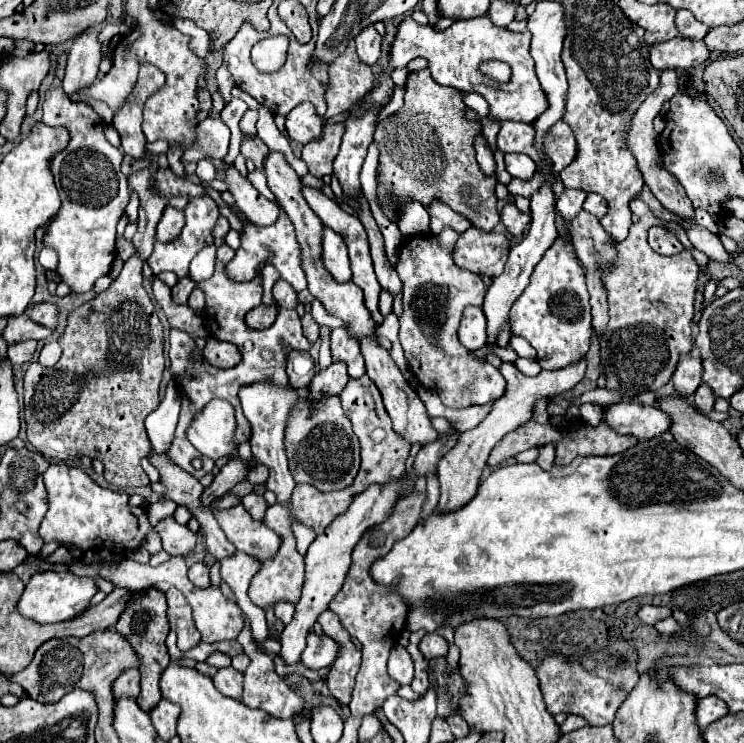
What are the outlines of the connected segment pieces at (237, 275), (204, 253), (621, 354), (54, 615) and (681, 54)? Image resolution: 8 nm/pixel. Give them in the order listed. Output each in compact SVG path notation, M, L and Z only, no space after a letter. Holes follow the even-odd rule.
M281 212L279 220L273 226L267 226L267 228L245 226L245 232L241 236L241 246L239 246L235 258L227 266L229 278L235 280L235 282L249 282L249 280L255 278L257 266L261 262L273 264L279 270L279 274L283 276L283 280L287 280L297 292L305 290L307 280L305 280L303 268L301 268L301 250L299 250L299 244L297 244L297 238L295 238L295 230L291 226L291 220L283 212Z
M205 246L193 260L191 260L191 270L189 276L195 282L201 282L203 278L211 276L211 272L215 270L215 246Z
M633 200L629 206L639 222L629 228L627 240L615 246L617 258L603 272L601 284L607 290L609 322L599 340L603 374L607 378L605 388L627 398L665 386L679 358L691 352L691 320L699 276L699 266L691 256L693 246L685 230L679 224L655 218L641 200ZM651 226L663 226L673 232L685 250L675 256L653 252L647 244L647 230Z
M39 572L35 576L31 576L29 584L25 586L25 592L19 600L17 610L41 624L49 624L49 622L63 622L63 620L71 620L79 614L83 614L89 608L91 598L97 592L97 584L93 578L83 578L83 576L75 576L73 572Z
M677 36L673 40L655 44L651 48L651 64L657 70L663 70L663 68L687 70L703 64L709 56L711 52L703 40L691 40L685 36Z

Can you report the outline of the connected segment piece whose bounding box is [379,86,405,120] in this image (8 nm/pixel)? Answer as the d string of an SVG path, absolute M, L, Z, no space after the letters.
M397 86L395 92L393 92L393 98L391 98L391 104L387 110L383 110L383 114L379 114L379 120L387 118L387 114L393 114L399 106L403 106L403 94L405 94L405 86Z

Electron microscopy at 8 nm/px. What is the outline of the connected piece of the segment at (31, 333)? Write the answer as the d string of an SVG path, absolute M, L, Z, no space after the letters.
M23 312L19 316L11 316L9 318L9 324L7 324L3 334L5 334L7 344L17 344L17 342L29 340L29 338L33 338L33 340L45 340L45 338L49 338L53 334L53 330L33 322L27 316L27 312Z

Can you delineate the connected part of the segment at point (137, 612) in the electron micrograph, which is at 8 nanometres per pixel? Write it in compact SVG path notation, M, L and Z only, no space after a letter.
M149 588L147 598L139 598L139 602L131 602L131 606L127 606L127 610L117 620L115 628L119 634L123 634L131 642L131 646L135 646L135 652L139 654L139 660L141 660L141 666L139 666L141 694L137 696L137 704L141 710L149 712L161 700L159 678L171 662L171 658L167 654L167 646L165 646L165 638L169 634L169 624L167 624L167 614L165 614L165 594L155 590L155 588Z

